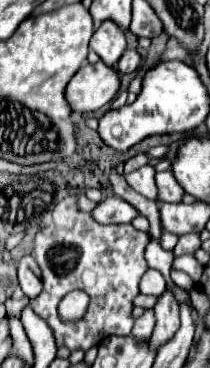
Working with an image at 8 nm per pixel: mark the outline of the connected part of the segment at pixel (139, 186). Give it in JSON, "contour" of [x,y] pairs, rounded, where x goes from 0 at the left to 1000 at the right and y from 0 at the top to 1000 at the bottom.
{"contour":[[[686,448],[686,454],[667,454],[657,465],[638,465],[638,470],[619,470],[610,481],[600,481],[600,492],[610,492],[610,503],[638,514],[638,519],[657,519],[667,530],[686,530],[695,541],[724,541],[724,546],[752,546],[752,508],[743,508],[743,492],[733,492],[733,454],[724,448]]]}

